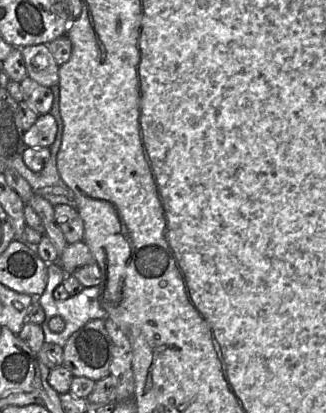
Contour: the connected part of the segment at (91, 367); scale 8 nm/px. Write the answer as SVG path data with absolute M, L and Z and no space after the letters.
M94 319L74 332L66 342L63 364L73 376L84 376L94 381L110 375L113 342L104 319Z

